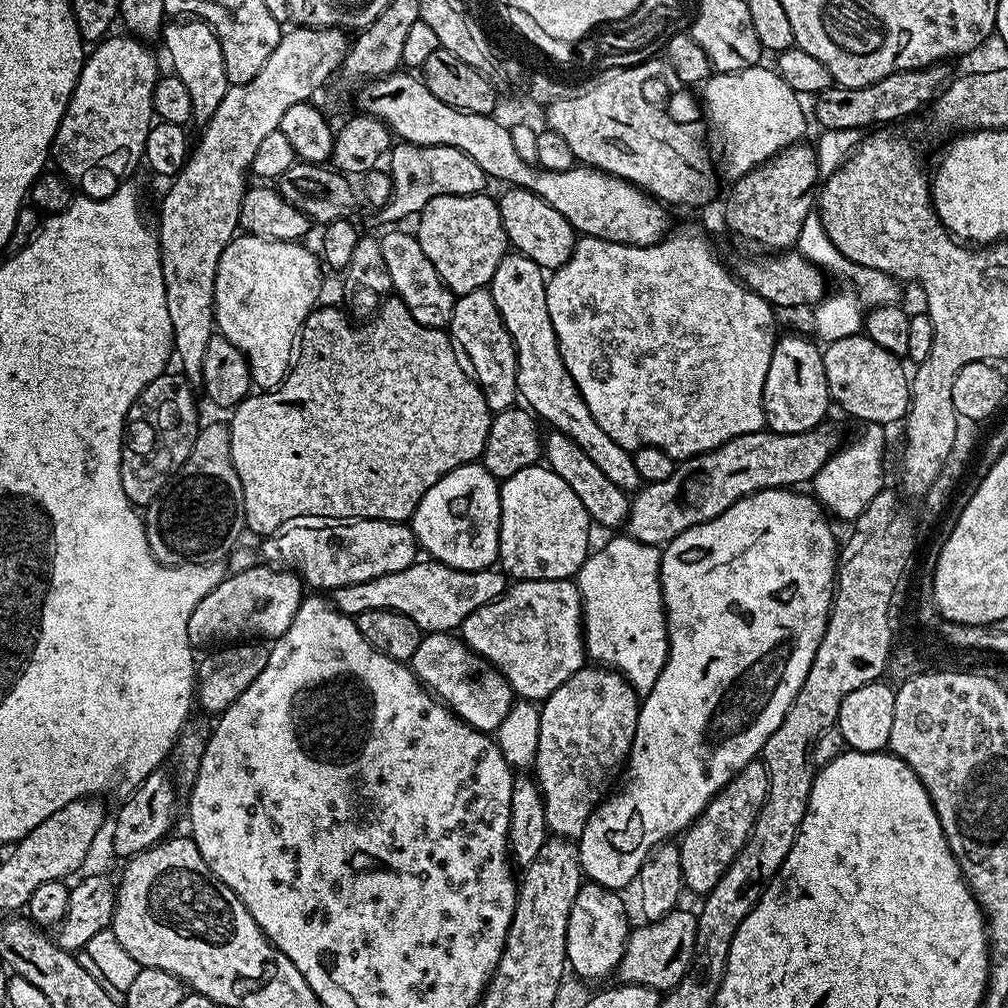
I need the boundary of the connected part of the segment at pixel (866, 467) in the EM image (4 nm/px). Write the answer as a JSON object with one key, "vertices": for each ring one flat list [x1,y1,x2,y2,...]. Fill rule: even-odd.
{"vertices":[[868,424,864,430,857,440,852,440,849,444,847,441,836,455,831,456,826,466,822,466,822,470,818,470,818,474,810,481,811,491,816,499,837,521,838,519,856,521,862,510,866,510,866,506,870,506,870,502,874,502,876,495,885,487,883,480,885,429,879,424]]}

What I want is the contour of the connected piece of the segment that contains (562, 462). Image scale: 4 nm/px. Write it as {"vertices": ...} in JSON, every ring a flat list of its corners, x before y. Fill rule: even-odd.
{"vertices":[[549,431,542,440,542,456,547,467,551,468,554,474,558,474,558,478,562,478,562,482,566,482,566,486,570,486,574,494,578,494,593,525,601,524,604,528,616,528,612,530,620,530,627,525,629,493,623,488,614,486,614,482,610,482,610,478,606,478,606,474,602,474,598,466,594,466,593,460,585,454,582,446,578,446,578,442,574,442,561,432]]}

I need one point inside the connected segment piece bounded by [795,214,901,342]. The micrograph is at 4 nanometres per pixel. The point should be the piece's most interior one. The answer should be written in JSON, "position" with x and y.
{"position":[841,315]}

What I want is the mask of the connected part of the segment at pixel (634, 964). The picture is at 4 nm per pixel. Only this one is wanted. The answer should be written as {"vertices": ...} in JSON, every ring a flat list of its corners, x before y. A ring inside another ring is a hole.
{"vertices":[[677,906,667,912,660,920,641,923,641,928,633,927,620,959,618,976,621,981,641,984,647,988,670,990,686,974,692,963,694,938,696,937,696,918,684,906]]}

